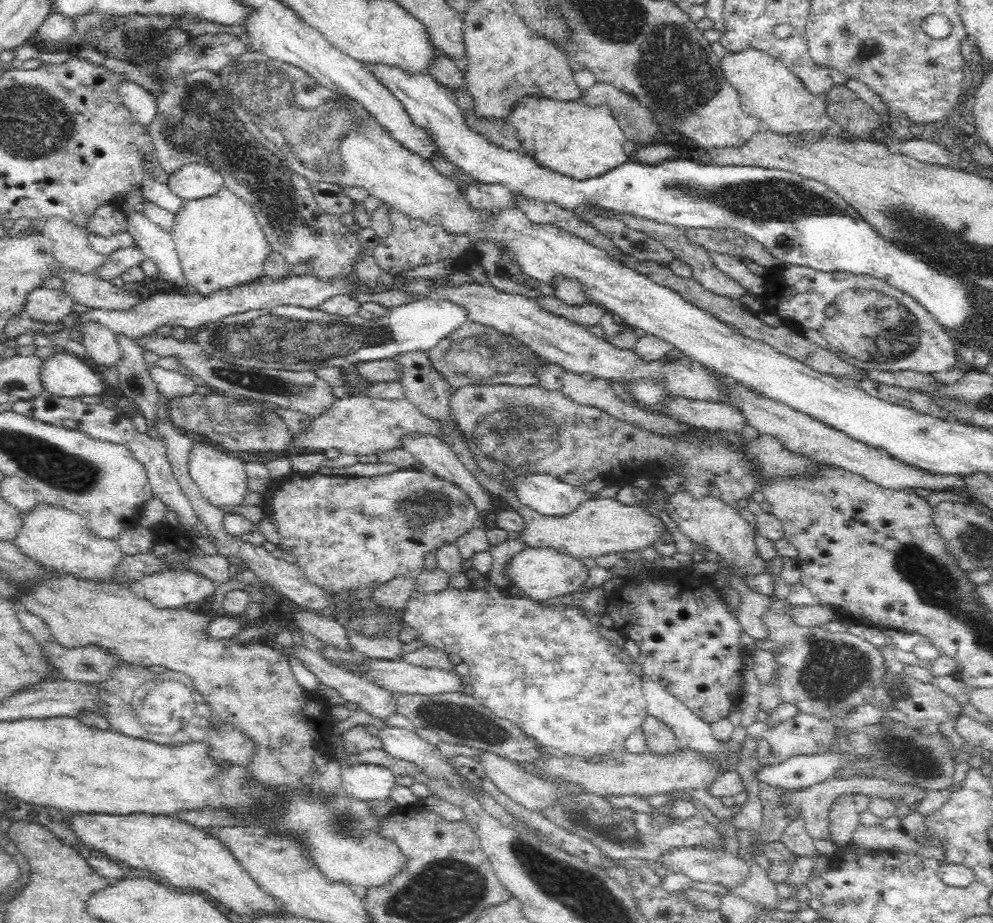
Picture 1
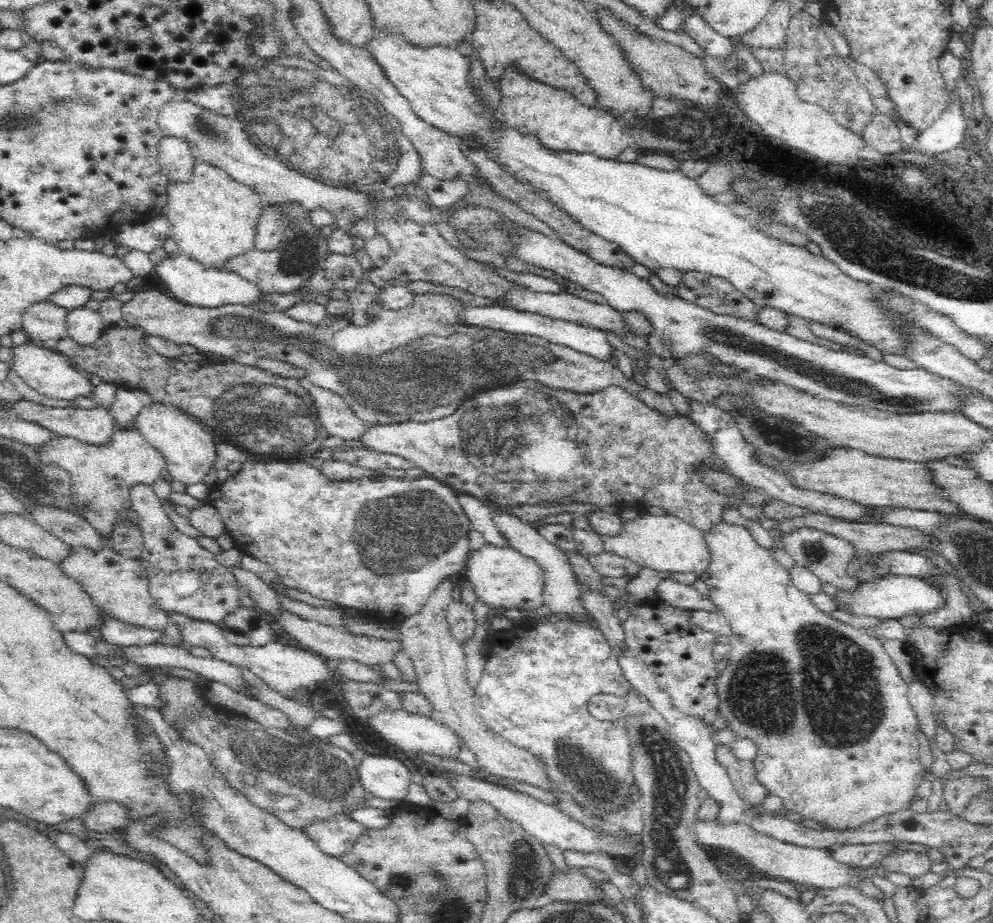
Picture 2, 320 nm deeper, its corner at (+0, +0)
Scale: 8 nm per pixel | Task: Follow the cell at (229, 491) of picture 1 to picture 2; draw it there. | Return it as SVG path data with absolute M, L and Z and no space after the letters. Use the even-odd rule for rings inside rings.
M153 403L136 416L132 427L162 454L165 468L172 478L185 486L204 482L204 478L214 470L218 462L216 438L202 428L202 424L193 415L183 413L177 408Z

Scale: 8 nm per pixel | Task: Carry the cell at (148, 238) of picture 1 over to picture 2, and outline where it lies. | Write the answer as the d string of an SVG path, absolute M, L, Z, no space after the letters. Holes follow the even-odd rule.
M182 253L166 255L162 261L154 265L154 271L166 284L173 299L192 306L216 308L228 304L249 305L262 296L262 290L244 280L238 273L226 269L204 270L201 264Z

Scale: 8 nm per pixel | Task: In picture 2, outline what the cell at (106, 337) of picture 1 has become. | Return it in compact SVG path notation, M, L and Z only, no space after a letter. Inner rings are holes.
M85 307L70 311L67 315L66 326L67 334L80 346L94 344L100 340L100 336L106 330L100 314Z

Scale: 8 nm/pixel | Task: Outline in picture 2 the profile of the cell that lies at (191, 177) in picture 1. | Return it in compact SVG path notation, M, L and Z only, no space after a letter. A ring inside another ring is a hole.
M163 136L158 144L157 158L168 185L189 184L192 181L196 161L185 140Z

